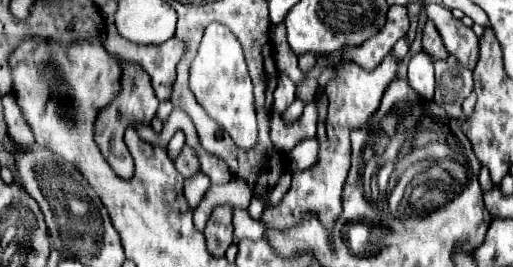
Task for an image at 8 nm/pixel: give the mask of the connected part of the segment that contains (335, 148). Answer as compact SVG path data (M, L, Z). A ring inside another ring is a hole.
M388 54L374 70L364 70L358 64L340 64L336 66L338 78L330 80L318 96L318 110L322 112L324 106L328 108L326 122L324 118L318 122L318 142L320 142L320 158L318 162L308 170L298 170L292 174L292 186L286 192L284 200L278 206L272 206L264 212L262 220L268 224L268 228L286 230L294 226L302 212L320 212L320 222L331 231L334 220L338 218L342 210L342 184L346 180L348 168L350 168L350 130L362 126L362 122L368 122L368 118L376 112L380 106L382 94L386 86L396 78L398 64ZM326 96L326 98L324 98ZM324 128L324 136L322 136Z

